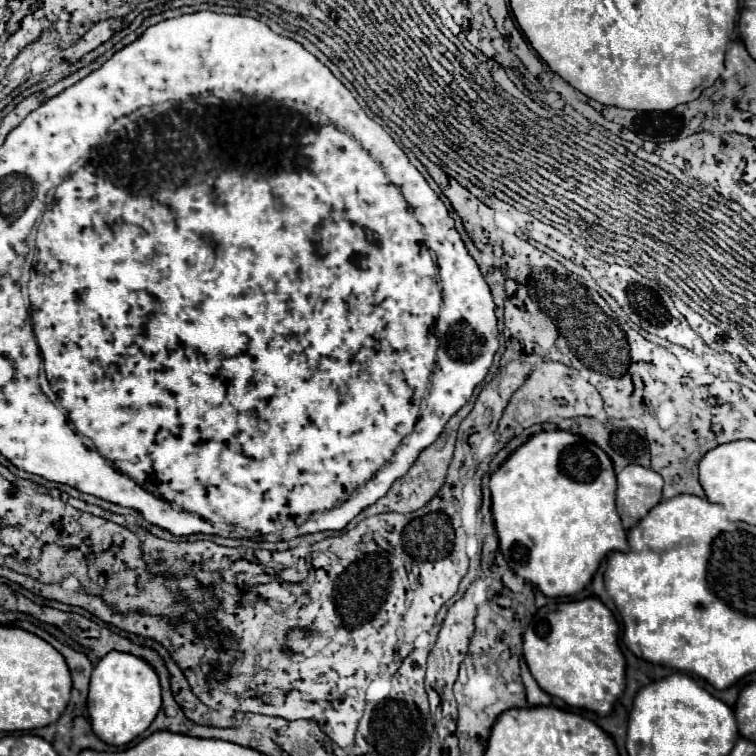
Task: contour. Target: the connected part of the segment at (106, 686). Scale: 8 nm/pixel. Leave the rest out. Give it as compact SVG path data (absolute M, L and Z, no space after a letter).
M110 651L94 667L88 693L88 713L92 731L104 743L120 747L134 741L150 727L160 705L162 697L160 697L158 675L140 657L134 657L130 653Z

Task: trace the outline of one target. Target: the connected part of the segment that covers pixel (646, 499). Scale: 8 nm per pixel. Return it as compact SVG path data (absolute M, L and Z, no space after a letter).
M628 465L617 474L616 507L624 529L632 529L660 503L662 477L646 467Z

